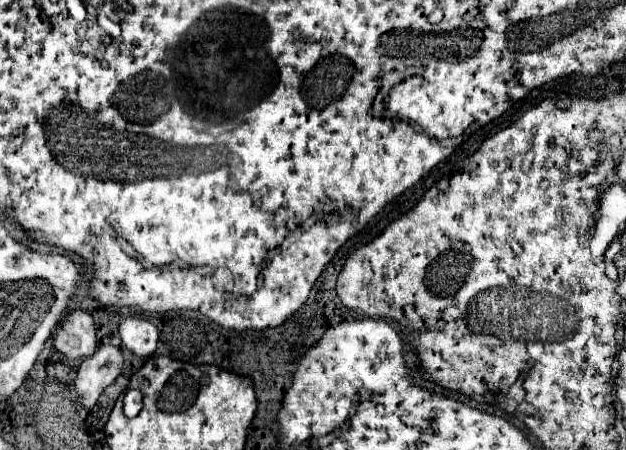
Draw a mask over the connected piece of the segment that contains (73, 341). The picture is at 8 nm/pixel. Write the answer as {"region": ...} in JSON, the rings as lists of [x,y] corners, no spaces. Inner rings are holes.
{"region":[[[76,310],[68,318],[64,318],[60,332],[54,336],[54,348],[70,358],[92,356],[96,352],[92,316],[84,310]]]}

